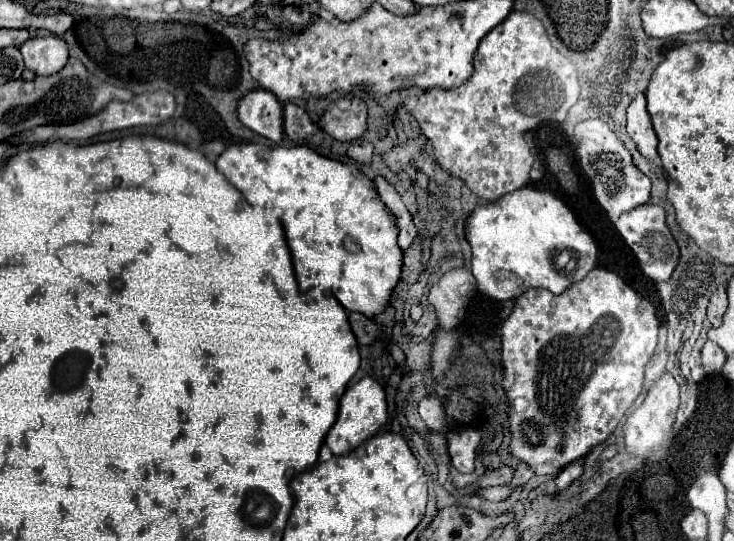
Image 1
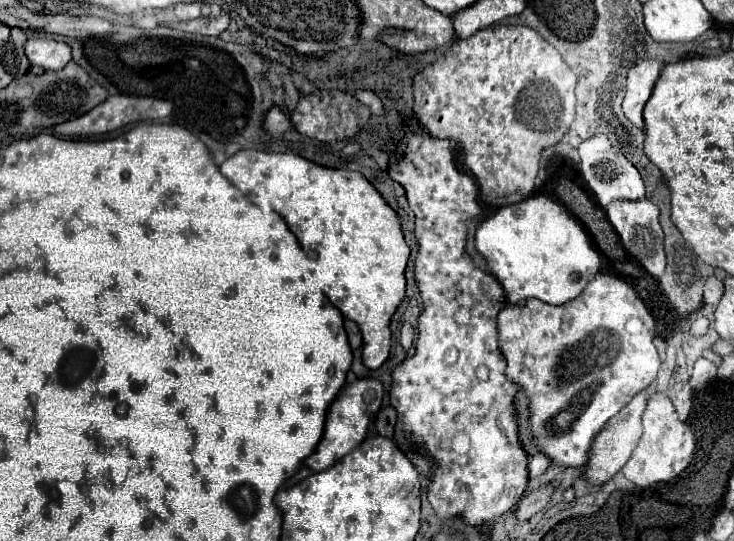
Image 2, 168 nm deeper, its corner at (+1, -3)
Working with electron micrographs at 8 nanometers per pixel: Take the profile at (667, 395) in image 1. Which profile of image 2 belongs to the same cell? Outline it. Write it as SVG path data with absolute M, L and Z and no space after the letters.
M654 393L648 399L646 411L642 415L642 427L644 427L642 439L640 439L638 447L634 449L630 461L624 465L622 473L636 487L648 489L650 485L676 479L680 473L686 471L686 467L690 465L694 451L696 451L696 439L694 439L692 429L678 419L670 399L664 393Z

